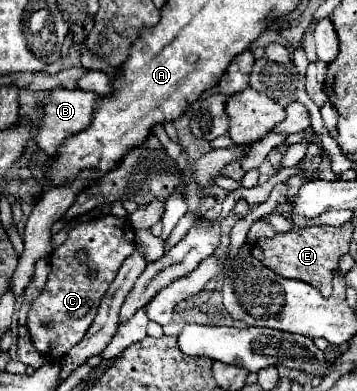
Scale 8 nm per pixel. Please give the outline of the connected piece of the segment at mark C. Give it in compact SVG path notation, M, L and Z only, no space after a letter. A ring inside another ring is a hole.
M114 215L96 217L88 223L76 225L70 233L66 243L52 251L50 275L46 287L36 297L28 313L28 331L36 349L48 359L58 361L62 355L68 353L88 331L96 317L96 309L100 299L108 291L110 283L114 281L122 261L134 251L136 235L128 219L120 219ZM76 251L88 251L88 261L78 263Z

